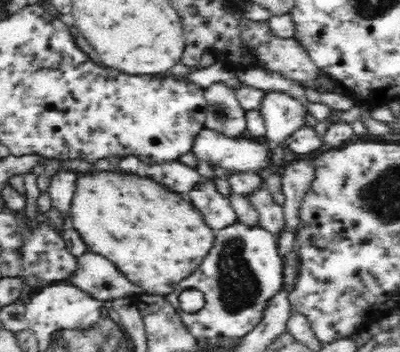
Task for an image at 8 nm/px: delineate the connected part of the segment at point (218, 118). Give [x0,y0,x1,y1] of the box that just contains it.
[204,83,246,138]

